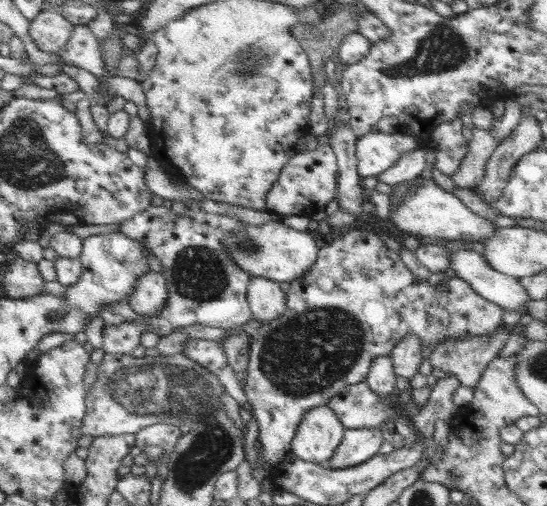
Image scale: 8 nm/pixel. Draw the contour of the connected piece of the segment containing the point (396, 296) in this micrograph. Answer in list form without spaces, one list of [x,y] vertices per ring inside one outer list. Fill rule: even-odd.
[[[367,228],[351,230],[339,240],[333,240],[331,244],[321,248],[321,256],[313,270],[291,284],[291,288],[287,290],[287,298],[289,308],[285,310],[285,316],[263,324],[263,328],[259,328],[253,336],[251,360],[247,378],[243,382],[243,390],[247,392],[259,422],[259,442],[265,450],[267,472],[285,462],[307,412],[311,412],[313,408],[325,408],[339,392],[349,386],[367,384],[369,372],[373,372],[373,364],[383,356],[389,358],[395,346],[405,338],[417,336],[421,348],[429,348],[433,352],[441,344],[481,340],[485,336],[497,334],[507,326],[501,320],[503,310],[477,296],[463,280],[453,276],[437,286],[431,286],[427,280],[415,278],[399,262],[397,254],[391,252],[389,246]],[[325,276],[333,282],[333,290],[321,288],[319,278]]]

